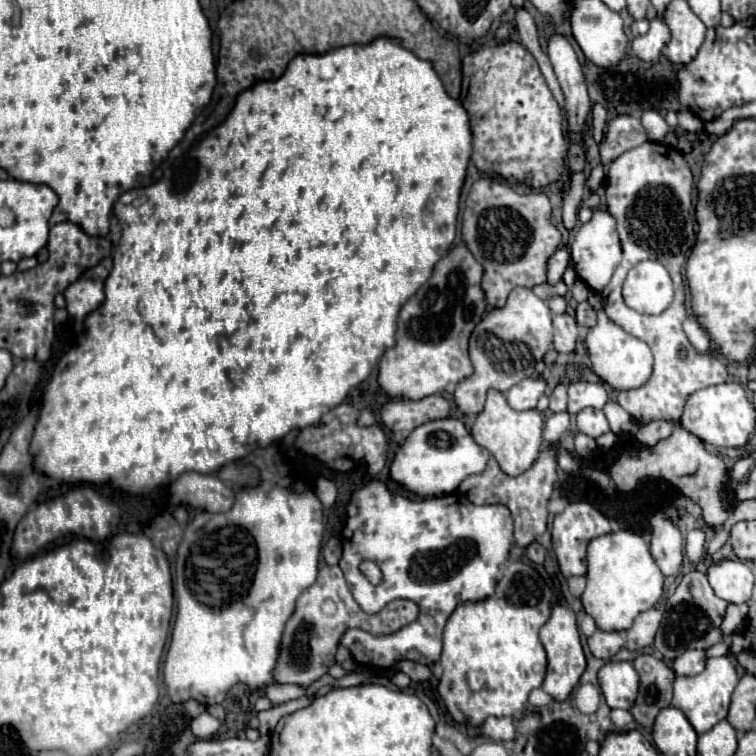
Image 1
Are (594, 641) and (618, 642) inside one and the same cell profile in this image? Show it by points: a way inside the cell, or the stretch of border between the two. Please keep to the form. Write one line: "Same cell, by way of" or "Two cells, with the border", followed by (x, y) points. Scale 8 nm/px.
Same cell, by way of (598, 636)

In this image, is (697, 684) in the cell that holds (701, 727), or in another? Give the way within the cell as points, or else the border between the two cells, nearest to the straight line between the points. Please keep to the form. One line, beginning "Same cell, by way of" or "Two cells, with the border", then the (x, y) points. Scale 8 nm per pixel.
Same cell, by way of (697, 718), (703, 705)

